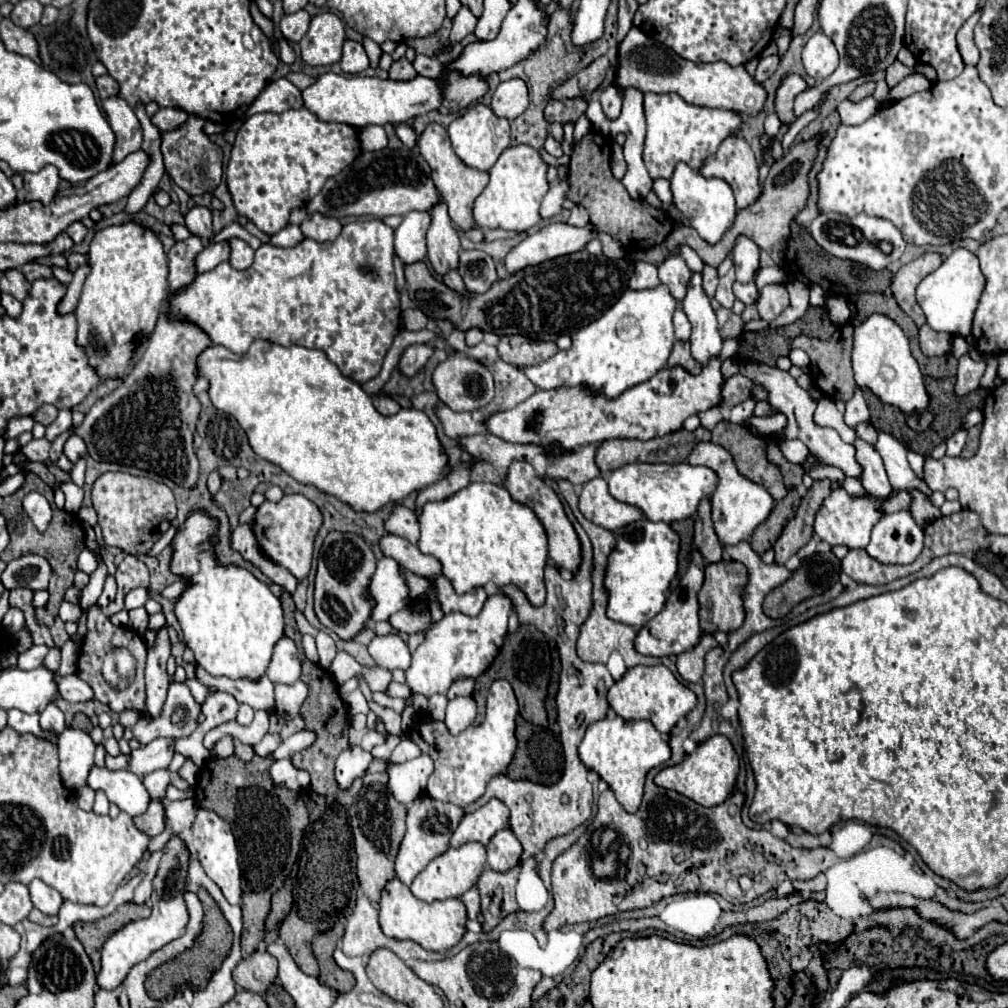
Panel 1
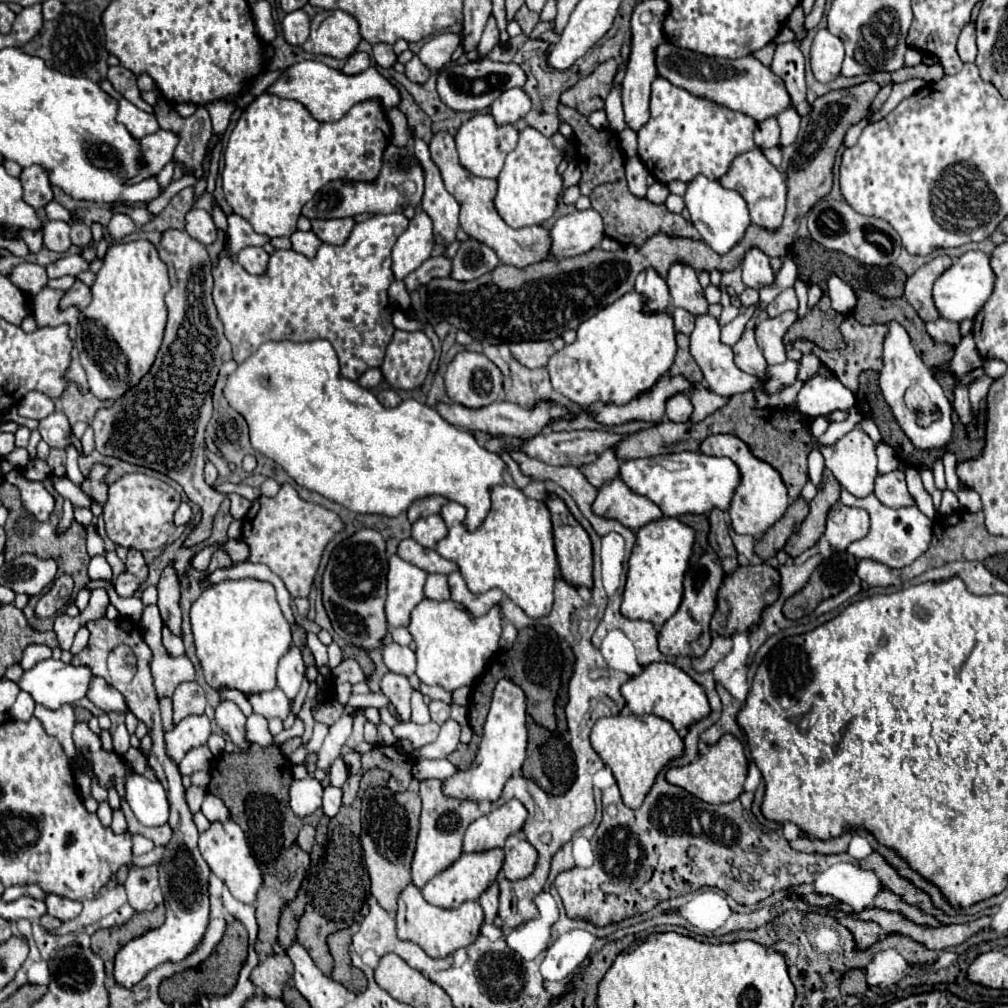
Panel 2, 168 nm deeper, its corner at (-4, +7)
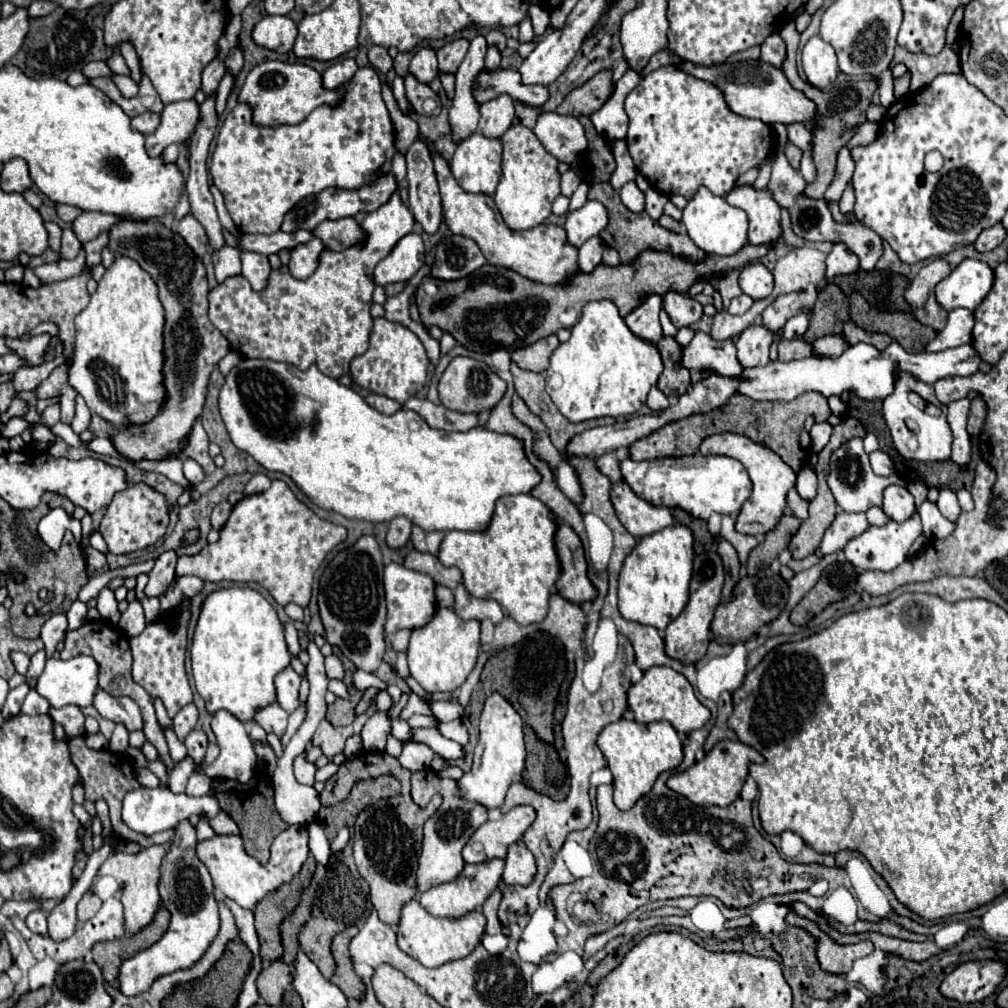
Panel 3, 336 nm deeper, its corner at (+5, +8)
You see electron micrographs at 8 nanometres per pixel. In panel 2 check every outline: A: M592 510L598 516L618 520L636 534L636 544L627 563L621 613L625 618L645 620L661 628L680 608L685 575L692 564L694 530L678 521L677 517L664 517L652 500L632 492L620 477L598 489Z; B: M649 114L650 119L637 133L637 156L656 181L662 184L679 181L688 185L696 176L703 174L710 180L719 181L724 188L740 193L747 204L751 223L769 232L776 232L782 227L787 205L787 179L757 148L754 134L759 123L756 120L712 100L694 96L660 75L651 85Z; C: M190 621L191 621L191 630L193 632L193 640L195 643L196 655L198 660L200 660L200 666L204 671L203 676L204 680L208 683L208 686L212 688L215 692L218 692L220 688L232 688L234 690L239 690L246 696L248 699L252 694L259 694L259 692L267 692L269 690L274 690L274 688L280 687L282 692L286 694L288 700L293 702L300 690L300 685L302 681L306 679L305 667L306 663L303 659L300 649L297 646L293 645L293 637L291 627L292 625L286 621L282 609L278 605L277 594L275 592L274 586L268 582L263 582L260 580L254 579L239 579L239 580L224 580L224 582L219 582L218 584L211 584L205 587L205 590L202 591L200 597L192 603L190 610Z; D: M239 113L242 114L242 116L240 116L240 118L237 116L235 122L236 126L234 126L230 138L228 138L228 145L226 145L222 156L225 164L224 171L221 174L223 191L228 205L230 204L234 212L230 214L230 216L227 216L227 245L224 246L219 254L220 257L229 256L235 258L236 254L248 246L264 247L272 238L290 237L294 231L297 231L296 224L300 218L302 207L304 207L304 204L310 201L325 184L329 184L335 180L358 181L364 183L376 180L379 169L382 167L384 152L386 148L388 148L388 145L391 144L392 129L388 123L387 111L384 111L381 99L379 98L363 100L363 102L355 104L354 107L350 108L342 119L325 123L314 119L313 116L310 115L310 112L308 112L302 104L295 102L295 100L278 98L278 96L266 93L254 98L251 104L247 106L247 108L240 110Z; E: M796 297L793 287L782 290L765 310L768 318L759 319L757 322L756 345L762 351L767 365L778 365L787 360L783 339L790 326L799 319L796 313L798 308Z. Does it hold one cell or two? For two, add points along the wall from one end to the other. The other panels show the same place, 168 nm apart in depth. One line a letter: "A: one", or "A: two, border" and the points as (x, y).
A: two, border (663, 517), (649, 521), (634, 532)
B: two, border (756, 147), (738, 155), (731, 162), (719, 181)
C: two, border (292, 644), (276, 664), (277, 686)
D: two, border (233, 213), (240, 215), (258, 233), (268, 235), (271, 238)
E: two, border (795, 311), (787, 310), (773, 317), (768, 317)

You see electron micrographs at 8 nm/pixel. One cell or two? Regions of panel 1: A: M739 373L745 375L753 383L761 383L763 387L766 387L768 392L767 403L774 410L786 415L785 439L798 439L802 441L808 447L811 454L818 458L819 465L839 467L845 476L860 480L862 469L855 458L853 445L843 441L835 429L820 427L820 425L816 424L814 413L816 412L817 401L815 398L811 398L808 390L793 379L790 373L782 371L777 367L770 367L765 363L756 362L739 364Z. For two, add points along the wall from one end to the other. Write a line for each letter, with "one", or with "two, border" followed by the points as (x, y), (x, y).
A: one

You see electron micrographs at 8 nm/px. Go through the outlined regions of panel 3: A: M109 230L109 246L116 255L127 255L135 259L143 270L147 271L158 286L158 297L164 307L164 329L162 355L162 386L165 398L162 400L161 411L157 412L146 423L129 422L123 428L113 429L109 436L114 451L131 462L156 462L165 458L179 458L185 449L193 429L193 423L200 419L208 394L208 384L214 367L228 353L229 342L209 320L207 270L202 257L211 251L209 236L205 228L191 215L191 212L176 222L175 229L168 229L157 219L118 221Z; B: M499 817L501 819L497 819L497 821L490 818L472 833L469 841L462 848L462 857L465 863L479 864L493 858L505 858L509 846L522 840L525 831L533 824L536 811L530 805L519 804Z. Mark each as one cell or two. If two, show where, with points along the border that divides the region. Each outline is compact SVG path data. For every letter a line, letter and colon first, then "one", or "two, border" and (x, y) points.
A: two, border (175, 229), (187, 244), (201, 258)
B: one

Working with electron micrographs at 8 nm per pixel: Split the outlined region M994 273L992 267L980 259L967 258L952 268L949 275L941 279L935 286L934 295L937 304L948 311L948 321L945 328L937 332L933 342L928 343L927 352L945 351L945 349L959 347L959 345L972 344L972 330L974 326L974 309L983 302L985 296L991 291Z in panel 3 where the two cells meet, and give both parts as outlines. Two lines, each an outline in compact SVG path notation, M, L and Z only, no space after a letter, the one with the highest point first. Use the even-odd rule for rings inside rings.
M967 258L952 268L935 286L937 304L945 311L965 308L974 311L991 291L992 267L980 259Z
M958 308L948 312L945 328L937 332L933 342L928 343L927 352L945 351L945 349L972 344L972 330L974 326L974 311Z

